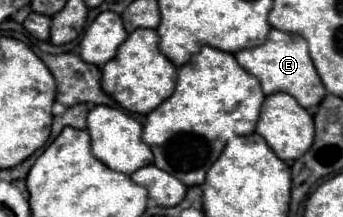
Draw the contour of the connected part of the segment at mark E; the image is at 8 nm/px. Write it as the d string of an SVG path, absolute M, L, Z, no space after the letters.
M271 28L271 33L267 37L267 41L259 47L253 49L241 49L239 53L235 53L235 59L239 61L239 65L249 71L251 75L255 75L263 87L265 95L271 95L275 91L287 91L289 95L293 95L297 99L297 103L301 107L317 107L327 89L323 87L317 69L309 57L309 49L307 49L307 41L301 35L295 33L285 33L279 29Z

